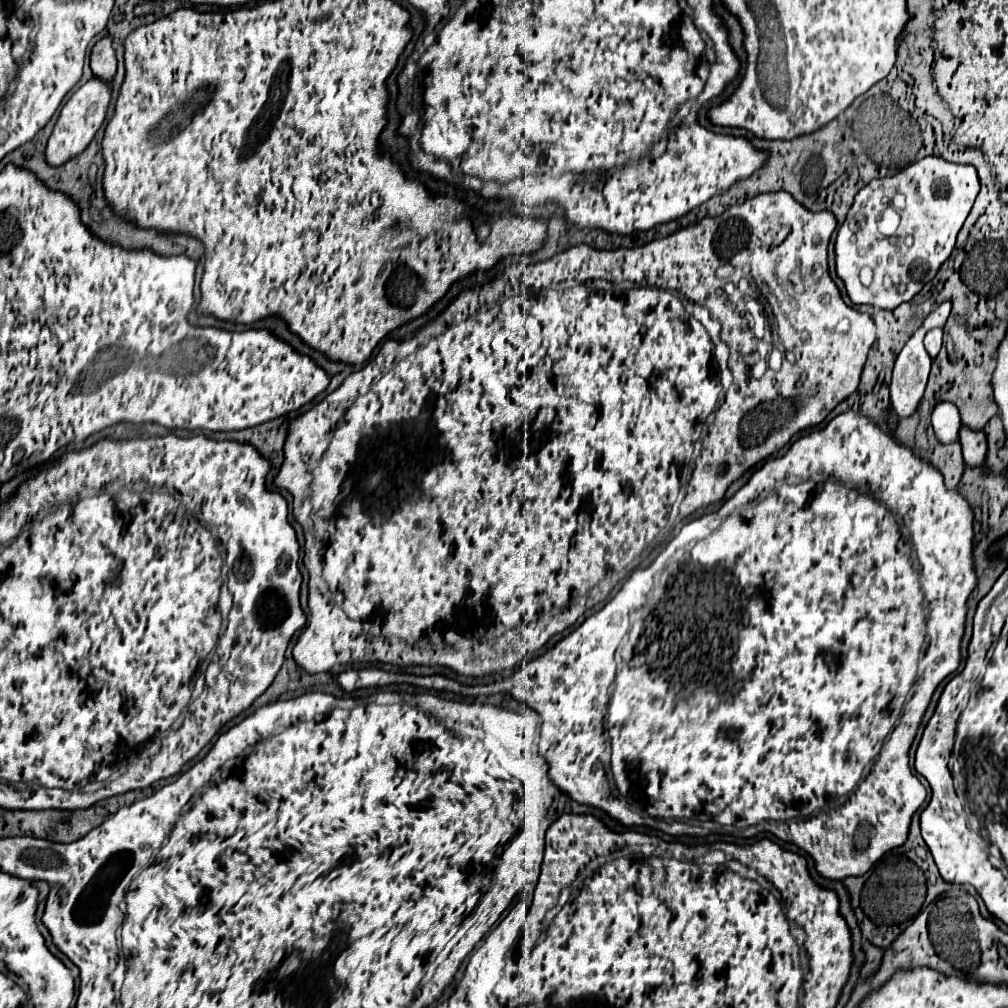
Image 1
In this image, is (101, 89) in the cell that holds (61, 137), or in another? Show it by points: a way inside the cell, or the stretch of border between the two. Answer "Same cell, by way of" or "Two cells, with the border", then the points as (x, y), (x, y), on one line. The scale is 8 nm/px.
Same cell, by way of (70, 135), (77, 117)

